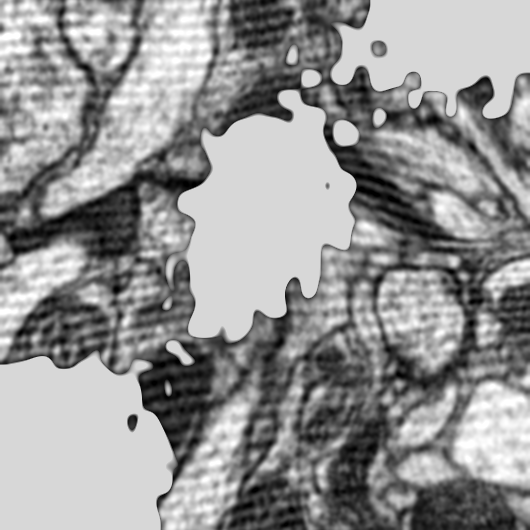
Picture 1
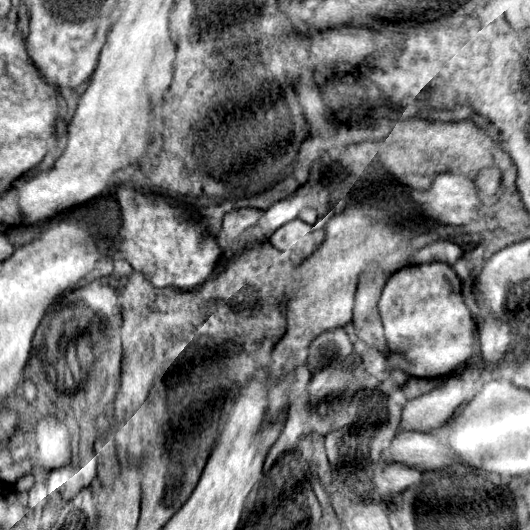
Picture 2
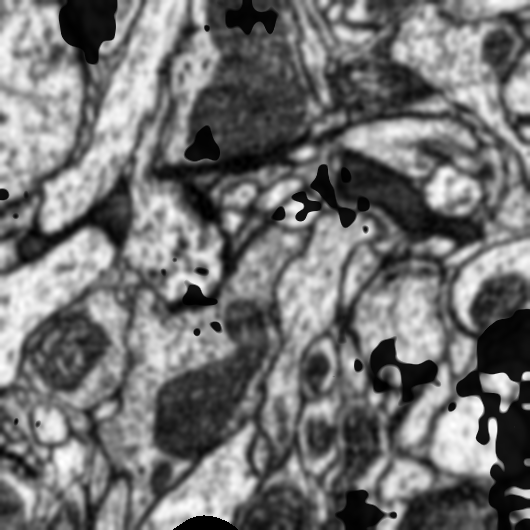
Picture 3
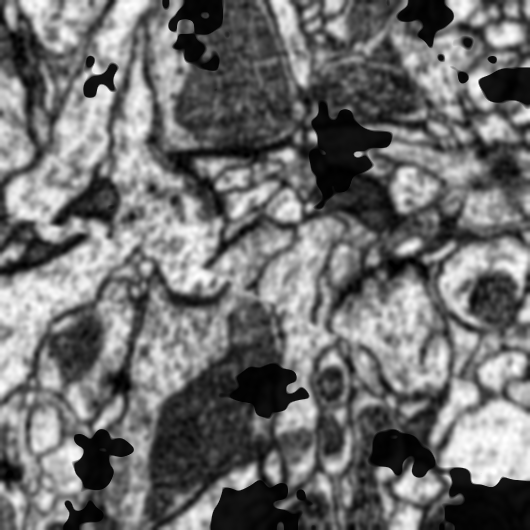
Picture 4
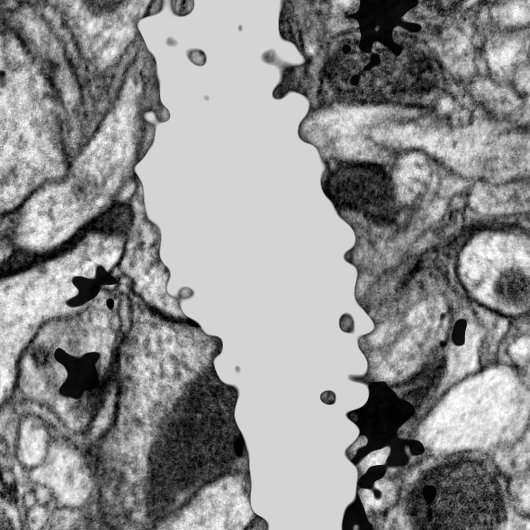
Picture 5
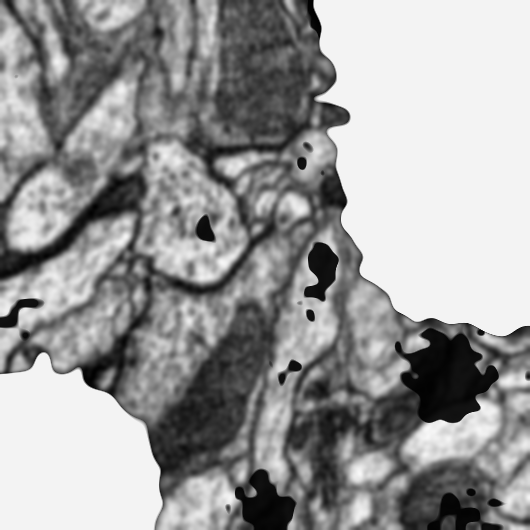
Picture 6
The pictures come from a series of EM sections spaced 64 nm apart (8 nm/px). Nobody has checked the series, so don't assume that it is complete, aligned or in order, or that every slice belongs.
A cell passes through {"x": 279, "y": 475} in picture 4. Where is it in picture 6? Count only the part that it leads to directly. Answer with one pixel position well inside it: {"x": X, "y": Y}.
{"x": 239, "y": 473}

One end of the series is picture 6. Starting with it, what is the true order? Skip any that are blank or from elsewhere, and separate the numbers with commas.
6, 5, 4, 3, 2, 1

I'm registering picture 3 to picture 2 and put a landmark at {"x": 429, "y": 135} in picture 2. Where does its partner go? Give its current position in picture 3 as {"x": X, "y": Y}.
{"x": 418, "y": 128}

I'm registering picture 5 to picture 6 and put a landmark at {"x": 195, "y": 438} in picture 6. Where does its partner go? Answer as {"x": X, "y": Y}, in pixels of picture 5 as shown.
{"x": 204, "y": 452}

